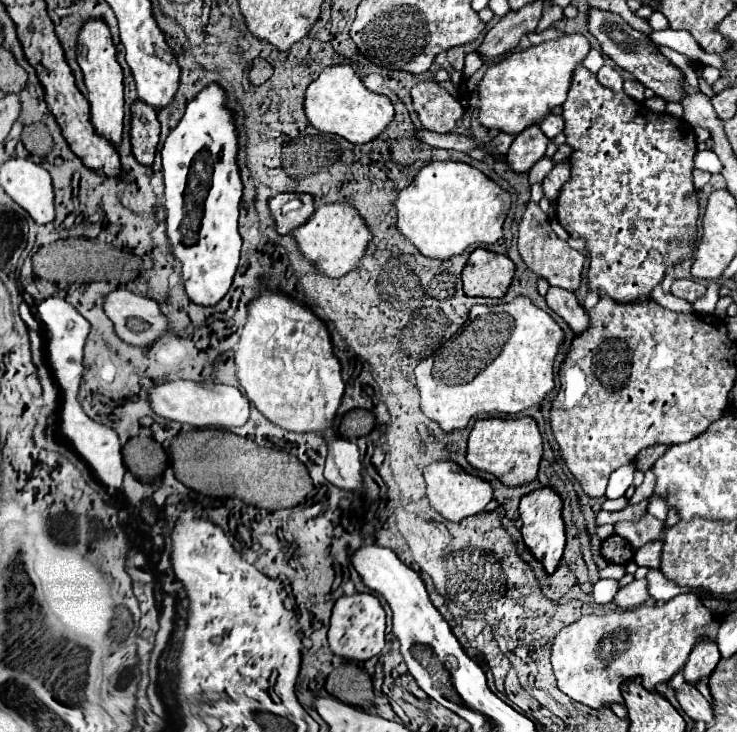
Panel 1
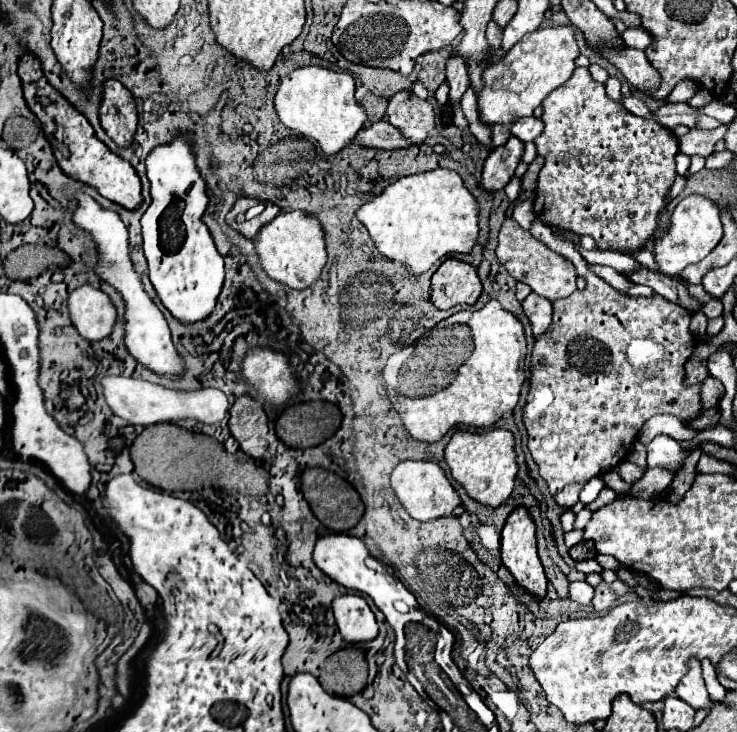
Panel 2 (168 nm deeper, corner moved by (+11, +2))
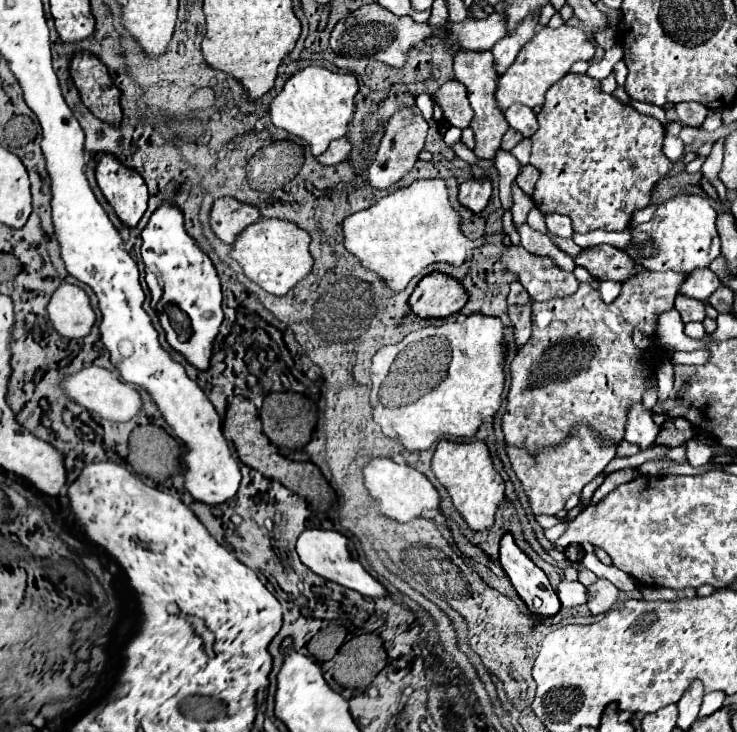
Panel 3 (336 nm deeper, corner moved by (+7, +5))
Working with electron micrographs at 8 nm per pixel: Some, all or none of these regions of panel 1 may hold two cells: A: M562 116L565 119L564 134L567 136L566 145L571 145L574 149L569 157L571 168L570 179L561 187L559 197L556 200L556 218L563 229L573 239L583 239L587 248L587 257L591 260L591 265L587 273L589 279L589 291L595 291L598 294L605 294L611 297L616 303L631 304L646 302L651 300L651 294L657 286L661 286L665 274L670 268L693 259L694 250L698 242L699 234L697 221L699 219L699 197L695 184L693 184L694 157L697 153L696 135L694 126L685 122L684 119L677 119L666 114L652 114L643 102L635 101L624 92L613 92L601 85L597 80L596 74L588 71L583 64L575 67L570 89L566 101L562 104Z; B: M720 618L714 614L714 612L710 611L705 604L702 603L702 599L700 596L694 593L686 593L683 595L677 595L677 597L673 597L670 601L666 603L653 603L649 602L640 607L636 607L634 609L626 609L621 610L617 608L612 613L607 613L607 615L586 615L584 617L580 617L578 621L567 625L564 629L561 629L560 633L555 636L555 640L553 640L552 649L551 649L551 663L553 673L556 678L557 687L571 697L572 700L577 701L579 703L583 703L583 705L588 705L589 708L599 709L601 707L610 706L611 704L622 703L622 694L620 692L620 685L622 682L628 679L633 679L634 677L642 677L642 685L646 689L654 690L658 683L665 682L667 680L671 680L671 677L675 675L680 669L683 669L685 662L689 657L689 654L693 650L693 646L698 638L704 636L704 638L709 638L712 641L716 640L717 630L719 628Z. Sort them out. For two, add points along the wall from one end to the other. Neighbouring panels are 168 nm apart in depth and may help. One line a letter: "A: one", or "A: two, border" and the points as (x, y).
A: one
B: one

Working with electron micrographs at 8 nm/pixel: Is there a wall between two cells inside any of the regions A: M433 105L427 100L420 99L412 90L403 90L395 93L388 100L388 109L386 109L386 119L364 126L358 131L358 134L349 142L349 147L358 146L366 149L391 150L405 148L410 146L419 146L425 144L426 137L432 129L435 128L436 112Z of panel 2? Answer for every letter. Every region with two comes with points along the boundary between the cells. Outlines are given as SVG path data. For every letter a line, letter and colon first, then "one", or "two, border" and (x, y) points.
A: two, border (386, 119), (397, 131), (406, 143)

